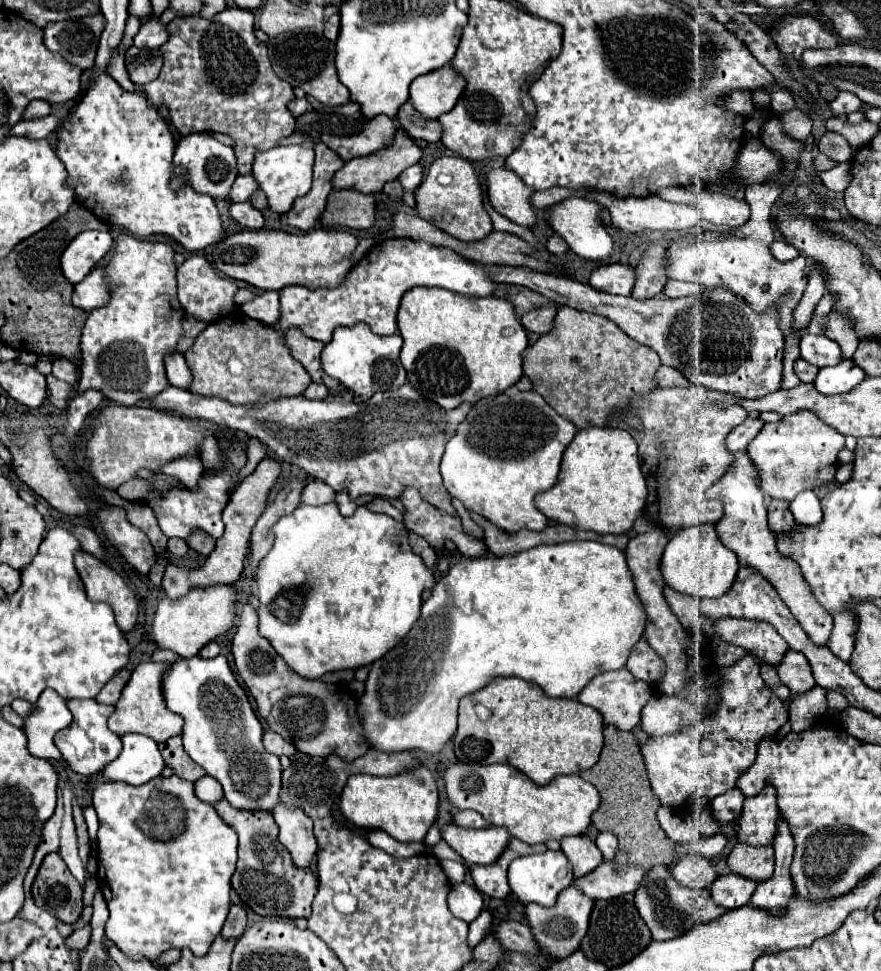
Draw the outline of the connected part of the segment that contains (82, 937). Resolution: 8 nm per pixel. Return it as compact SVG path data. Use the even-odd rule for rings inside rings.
M77 926L75 932L67 938L67 948L75 950L75 952L83 952L89 944L91 938L91 928L89 926Z

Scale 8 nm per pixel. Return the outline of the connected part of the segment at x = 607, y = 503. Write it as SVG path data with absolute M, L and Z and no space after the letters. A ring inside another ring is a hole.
M585 428L565 450L559 482L535 496L535 506L549 520L599 534L623 534L641 516L647 484L637 458L637 442L627 430Z

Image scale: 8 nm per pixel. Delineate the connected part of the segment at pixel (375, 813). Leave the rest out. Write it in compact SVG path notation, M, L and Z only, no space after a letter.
M419 764L397 776L351 776L341 794L341 812L359 828L385 830L399 842L423 842L427 830L437 818L437 802L435 778L427 766Z

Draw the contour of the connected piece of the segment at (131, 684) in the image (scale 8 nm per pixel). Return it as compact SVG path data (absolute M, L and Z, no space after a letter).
M147 662L147 664L139 664L133 670L129 682L125 684L125 688L121 692L119 702L115 704L115 712L107 720L109 730L113 730L117 736L125 736L129 732L147 734L155 742L165 742L171 736L181 734L183 718L179 718L177 714L167 710L163 694L161 694L161 678L163 678L163 672L167 666L169 664L165 664L165 662Z

